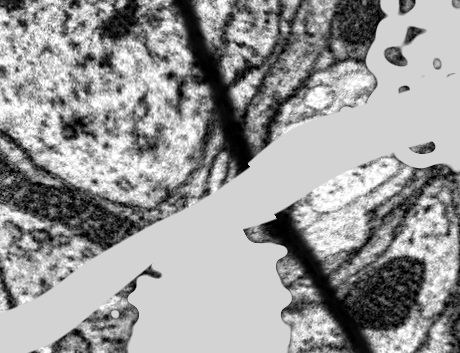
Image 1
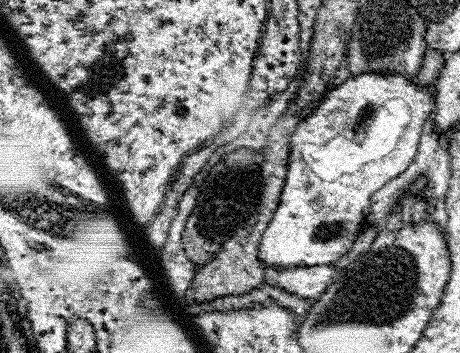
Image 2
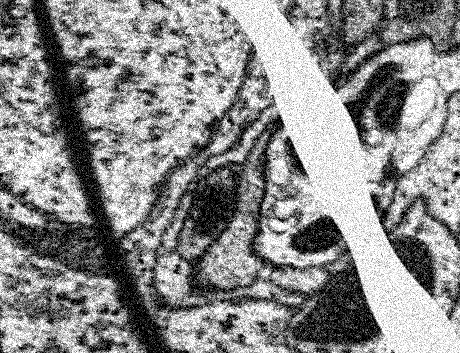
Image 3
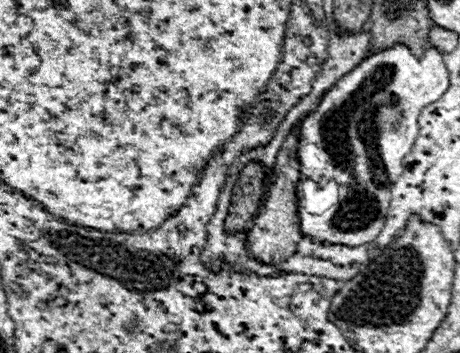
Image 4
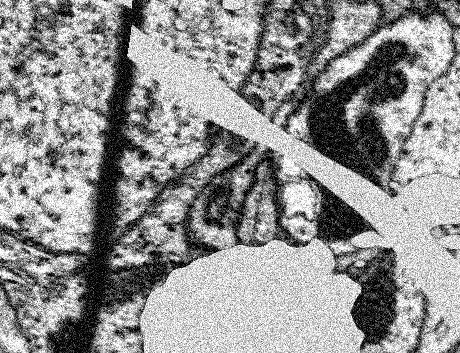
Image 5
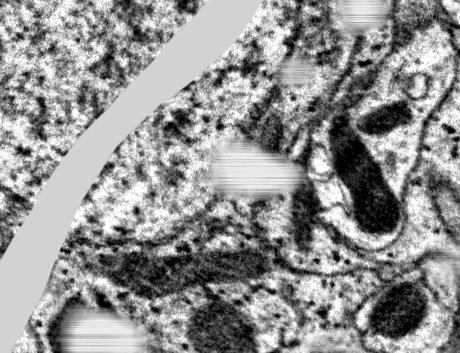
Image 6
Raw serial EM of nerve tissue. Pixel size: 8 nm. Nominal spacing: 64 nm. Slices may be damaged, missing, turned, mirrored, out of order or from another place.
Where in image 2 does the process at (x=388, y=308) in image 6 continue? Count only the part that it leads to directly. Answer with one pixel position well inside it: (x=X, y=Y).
(x=371, y=318)

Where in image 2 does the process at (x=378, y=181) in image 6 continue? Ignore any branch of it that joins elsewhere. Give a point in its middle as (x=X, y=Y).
(x=366, y=133)

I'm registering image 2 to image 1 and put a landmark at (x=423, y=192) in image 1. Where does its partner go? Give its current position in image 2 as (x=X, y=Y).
(x=412, y=176)

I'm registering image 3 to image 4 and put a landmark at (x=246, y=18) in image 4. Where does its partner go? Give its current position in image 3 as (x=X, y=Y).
(x=218, y=32)

